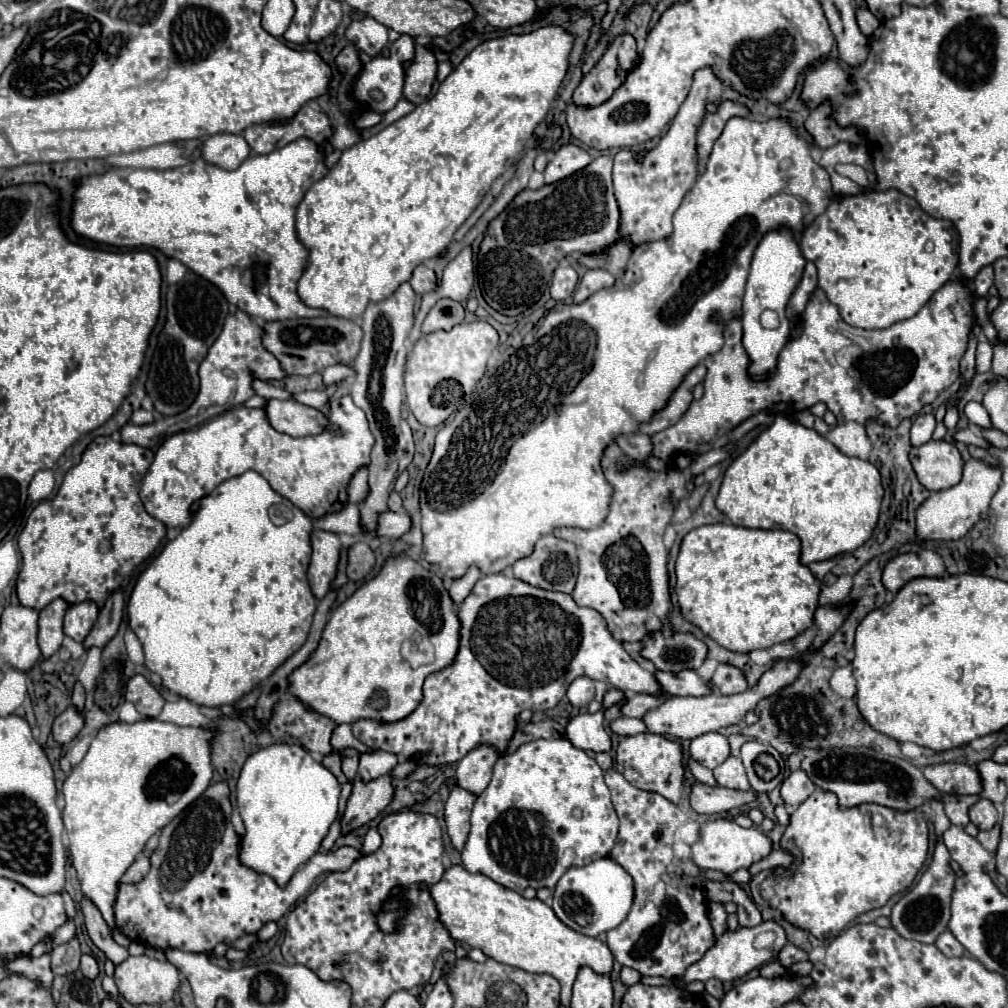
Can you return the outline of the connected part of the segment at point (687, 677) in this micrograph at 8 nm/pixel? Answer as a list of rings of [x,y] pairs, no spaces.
[[[694,670],[686,672],[658,672],[656,678],[662,684],[662,690],[670,696],[706,696],[712,692],[712,684],[704,682]]]

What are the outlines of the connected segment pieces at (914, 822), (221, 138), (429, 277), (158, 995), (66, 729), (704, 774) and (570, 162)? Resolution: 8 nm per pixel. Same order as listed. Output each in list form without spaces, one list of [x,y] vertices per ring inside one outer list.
[[[818,790],[810,794],[790,816],[790,824],[782,836],[782,848],[796,856],[790,868],[760,872],[754,882],[760,882],[760,894],[768,904],[784,914],[794,926],[812,932],[820,940],[836,938],[856,916],[882,908],[890,896],[904,892],[920,872],[928,856],[928,824],[920,810],[900,812],[880,804],[860,804],[840,808],[834,792]]]
[[[236,134],[210,136],[202,144],[202,158],[208,164],[214,164],[222,170],[238,168],[250,154],[252,152],[244,136],[236,136]]]
[[[418,266],[410,278],[410,286],[416,294],[426,294],[436,290],[436,274],[428,266]]]
[[[130,956],[118,964],[114,980],[130,1004],[170,1002],[180,988],[178,968],[148,956]]]
[[[68,706],[56,720],[52,726],[52,736],[58,744],[68,744],[76,738],[76,734],[82,730],[84,726],[84,716],[76,706]]]
[[[694,760],[688,762],[688,768],[690,768],[690,772],[694,774],[694,778],[696,778],[700,784],[706,784],[706,786],[718,786],[716,780],[714,780],[714,774],[712,774],[708,768],[698,766]]]
[[[564,144],[554,152],[552,160],[548,162],[548,166],[544,170],[546,184],[564,180],[564,178],[572,176],[574,172],[586,168],[590,162],[592,162],[592,156],[584,148],[574,146],[574,144]]]

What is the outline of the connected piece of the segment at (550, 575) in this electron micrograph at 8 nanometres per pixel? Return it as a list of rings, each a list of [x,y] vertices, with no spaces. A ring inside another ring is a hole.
[[[546,534],[536,542],[534,552],[530,556],[526,556],[526,558],[512,564],[512,570],[514,570],[514,576],[518,580],[524,580],[524,582],[528,582],[532,586],[570,594],[574,590],[576,576],[578,576],[576,546],[572,542],[566,542],[566,540],[560,540],[560,538],[552,536],[552,534]]]

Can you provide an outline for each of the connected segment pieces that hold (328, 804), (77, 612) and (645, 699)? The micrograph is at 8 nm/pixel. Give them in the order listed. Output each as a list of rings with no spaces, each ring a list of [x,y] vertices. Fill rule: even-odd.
[[[278,742],[252,754],[240,772],[236,786],[236,802],[246,826],[246,838],[242,840],[240,850],[242,864],[254,868],[256,872],[268,874],[280,886],[286,886],[296,868],[308,862],[318,852],[320,842],[328,834],[330,824],[338,818],[338,798],[340,798],[340,784],[336,776],[320,762],[312,760],[310,752],[306,752],[300,744]]]
[[[94,602],[74,604],[68,608],[64,616],[64,632],[76,642],[84,642],[96,620],[98,620],[98,606]]]
[[[636,694],[620,706],[620,712],[622,712],[622,716],[642,718],[650,708],[656,708],[662,700],[666,700],[666,696],[656,698],[656,696],[648,696],[648,694]]]

